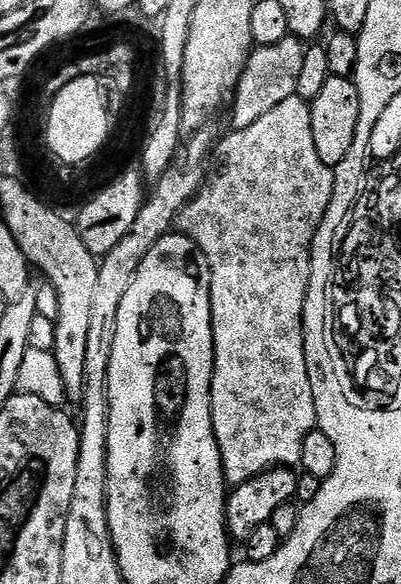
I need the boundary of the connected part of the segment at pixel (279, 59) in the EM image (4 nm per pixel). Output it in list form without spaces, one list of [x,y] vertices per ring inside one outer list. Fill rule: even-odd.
[[[292,35],[279,39],[279,43],[258,45],[247,59],[247,67],[237,84],[237,92],[233,94],[233,129],[252,127],[263,115],[269,114],[276,105],[297,96],[299,74],[303,72],[303,55],[307,45]]]

